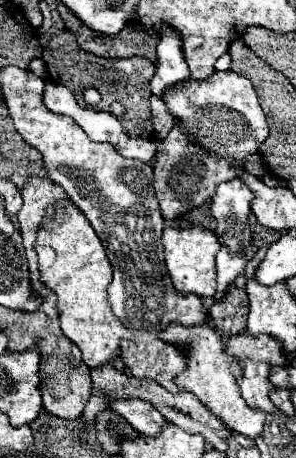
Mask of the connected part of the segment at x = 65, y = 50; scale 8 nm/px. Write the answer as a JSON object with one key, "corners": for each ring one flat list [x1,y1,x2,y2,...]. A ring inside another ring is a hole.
{"corners":[[57,30,49,36,43,62,47,64,49,80,55,84,63,84,71,88,73,94,79,94,79,102,83,102,83,90,95,88,101,94,101,104,109,108,111,102,121,102,125,112,119,118,125,132,135,138,151,138,153,136,153,122,151,122,151,108,149,108,149,82,155,74,155,64,147,58,99,58,81,50,69,30]]}

